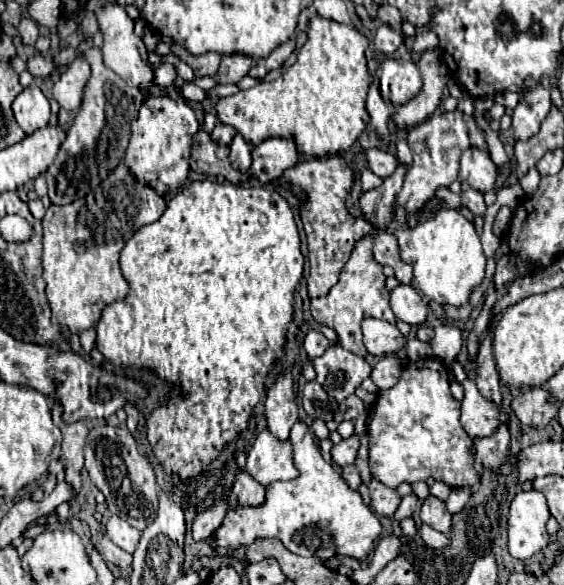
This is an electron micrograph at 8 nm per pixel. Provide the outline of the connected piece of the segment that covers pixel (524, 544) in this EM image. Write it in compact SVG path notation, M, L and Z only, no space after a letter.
M521 491L513 497L507 519L509 555L513 559L525 561L547 547L547 519L547 501L539 491Z

